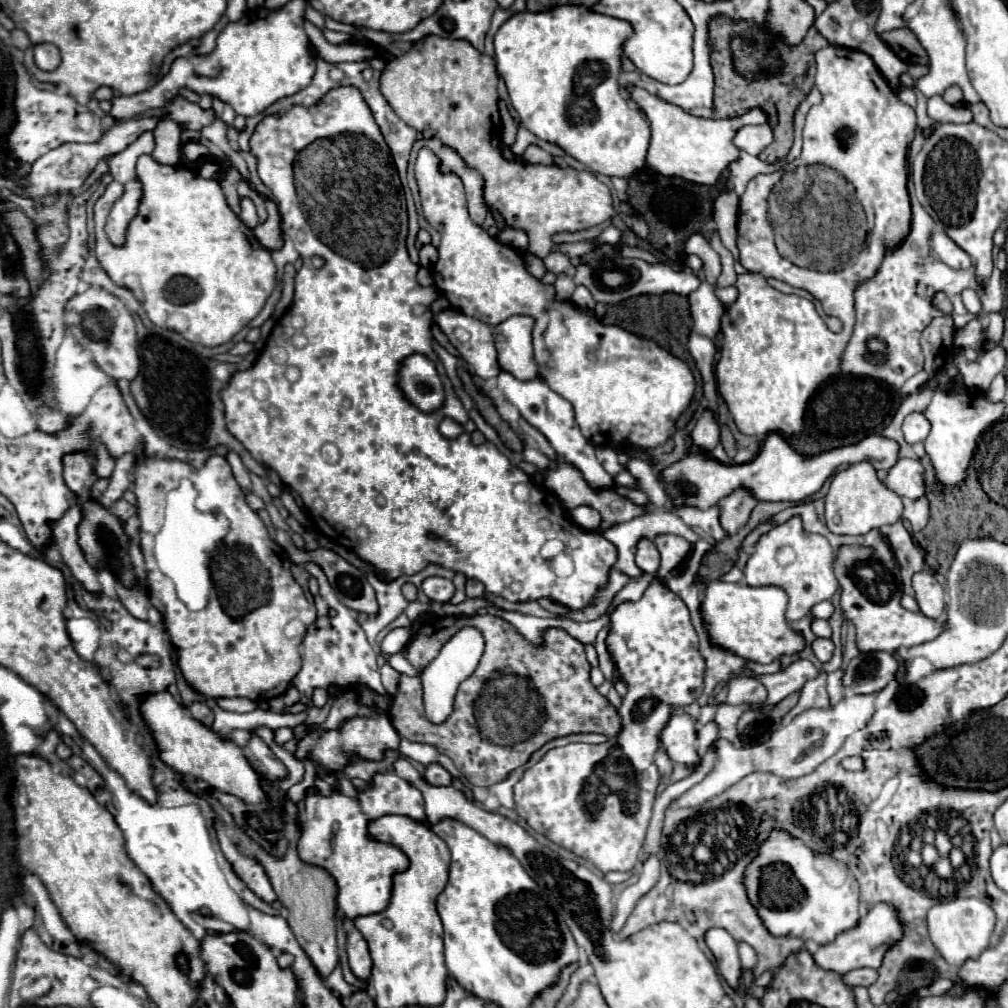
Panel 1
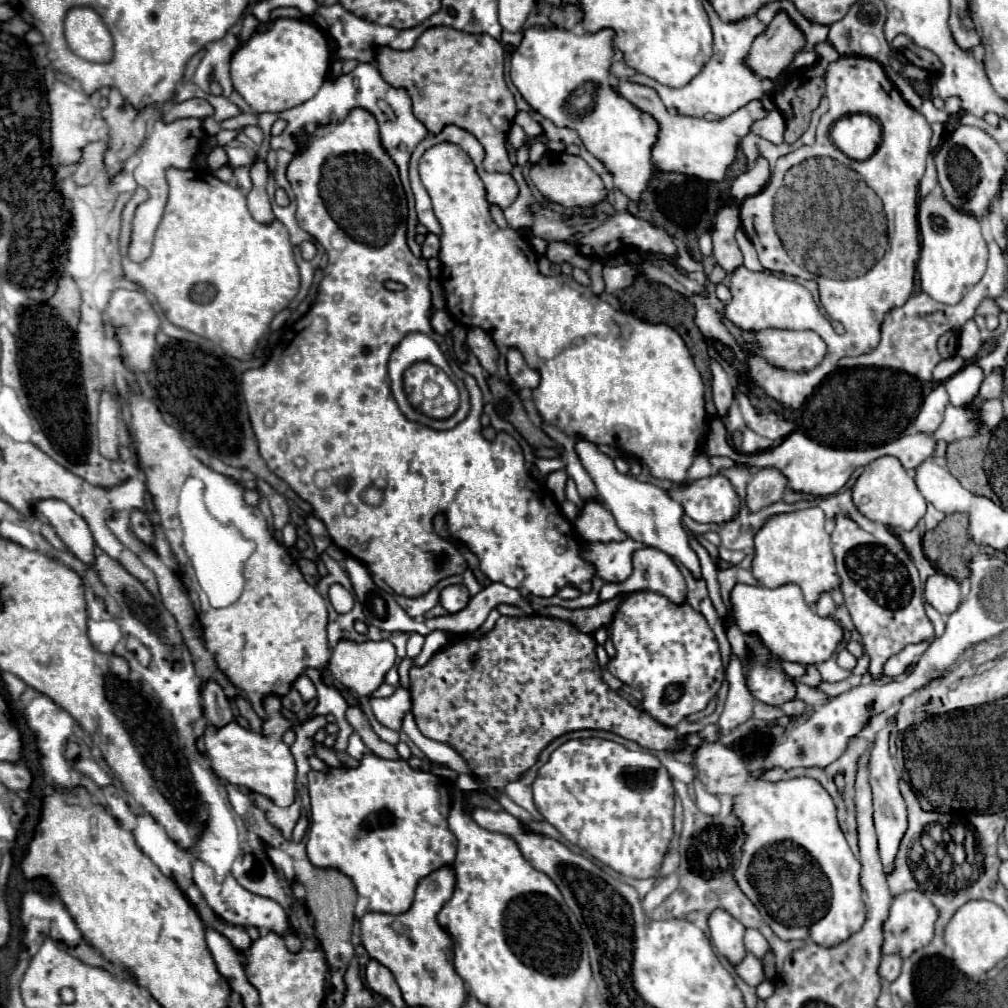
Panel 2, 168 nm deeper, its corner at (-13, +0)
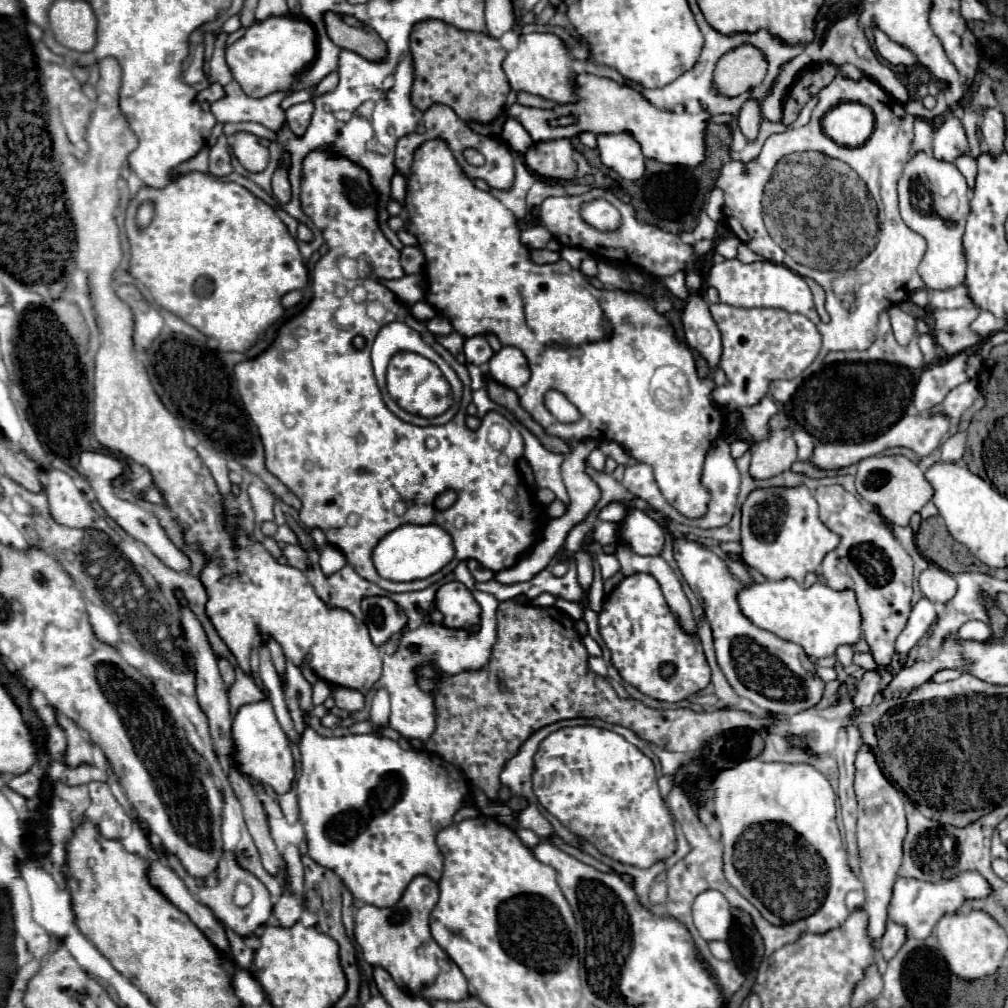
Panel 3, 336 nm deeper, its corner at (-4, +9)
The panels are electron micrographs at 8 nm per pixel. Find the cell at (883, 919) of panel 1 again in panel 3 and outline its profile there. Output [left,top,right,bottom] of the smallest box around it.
[890,872,992,938]

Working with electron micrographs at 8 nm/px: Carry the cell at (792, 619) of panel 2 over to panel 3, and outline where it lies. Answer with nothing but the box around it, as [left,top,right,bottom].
[738,580,862,660]

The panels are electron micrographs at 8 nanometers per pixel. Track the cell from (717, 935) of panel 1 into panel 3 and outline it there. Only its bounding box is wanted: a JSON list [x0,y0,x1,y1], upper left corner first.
[692,890,732,940]

